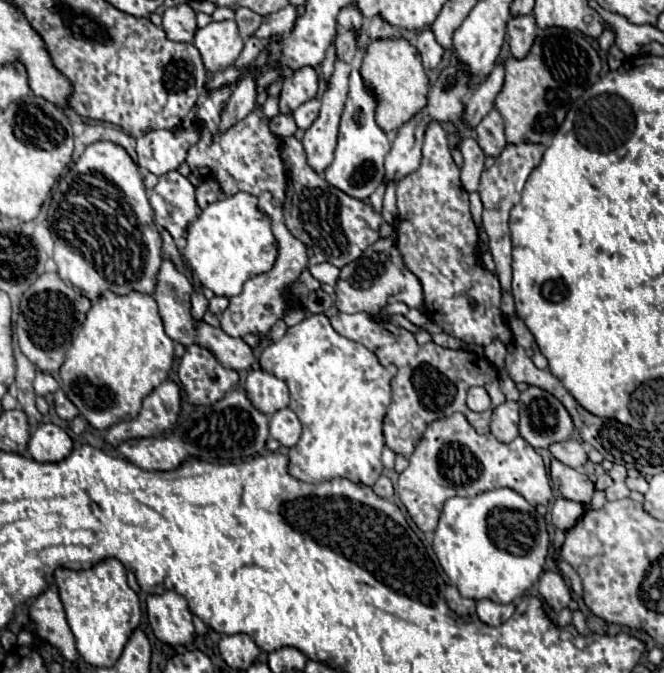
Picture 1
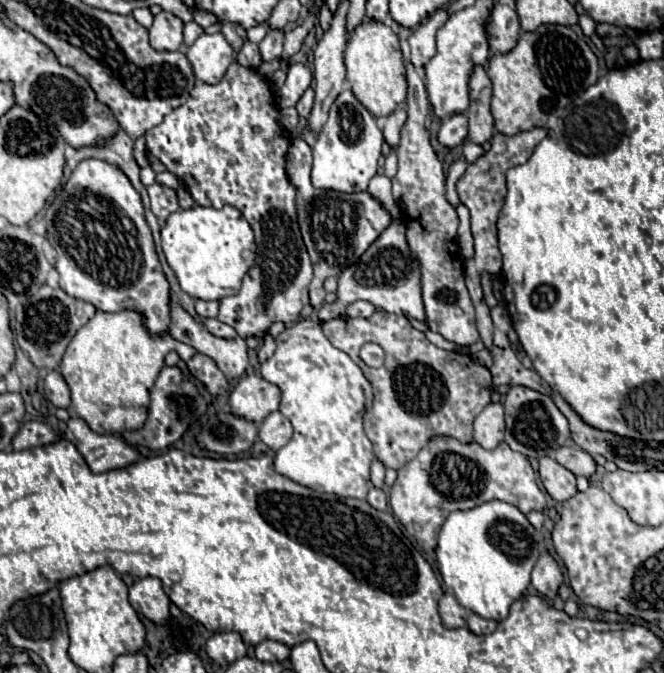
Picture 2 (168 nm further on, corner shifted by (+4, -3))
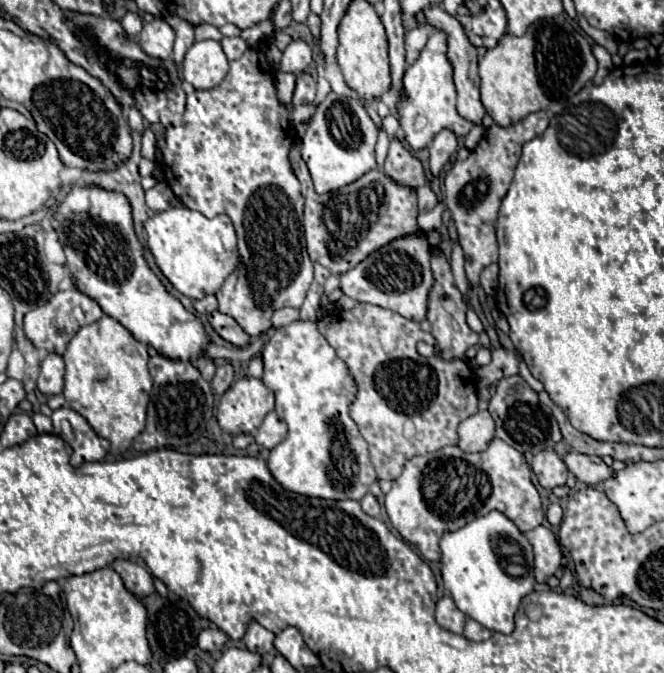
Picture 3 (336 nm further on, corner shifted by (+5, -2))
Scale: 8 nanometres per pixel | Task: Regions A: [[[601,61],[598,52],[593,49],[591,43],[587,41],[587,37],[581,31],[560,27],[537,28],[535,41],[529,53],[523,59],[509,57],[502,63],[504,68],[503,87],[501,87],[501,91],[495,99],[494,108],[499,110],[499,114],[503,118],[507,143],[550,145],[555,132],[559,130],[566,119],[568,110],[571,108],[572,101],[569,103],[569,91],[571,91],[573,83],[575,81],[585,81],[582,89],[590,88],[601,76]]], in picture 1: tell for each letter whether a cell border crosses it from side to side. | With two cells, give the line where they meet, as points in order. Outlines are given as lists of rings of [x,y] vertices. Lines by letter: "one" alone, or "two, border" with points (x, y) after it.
A: one

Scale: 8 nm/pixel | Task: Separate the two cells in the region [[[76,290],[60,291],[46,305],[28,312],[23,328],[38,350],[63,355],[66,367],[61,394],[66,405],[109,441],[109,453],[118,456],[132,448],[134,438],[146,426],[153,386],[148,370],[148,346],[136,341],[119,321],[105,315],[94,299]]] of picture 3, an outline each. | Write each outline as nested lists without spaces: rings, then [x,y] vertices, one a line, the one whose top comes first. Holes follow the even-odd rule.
[[[77,289],[70,291],[60,291],[56,293],[46,305],[35,307],[33,311],[28,312],[23,319],[23,328],[26,337],[32,341],[38,350],[47,352],[56,352],[63,355],[66,352],[68,343],[74,338],[81,327],[96,323],[99,319],[103,319],[105,315],[100,305],[94,299],[85,295]]]
[[[103,315],[96,323],[81,327],[63,353],[66,367],[61,394],[66,405],[80,413],[95,433],[109,441],[112,455],[118,456],[132,448],[134,438],[146,426],[153,386],[147,347],[136,341],[119,321]]]

